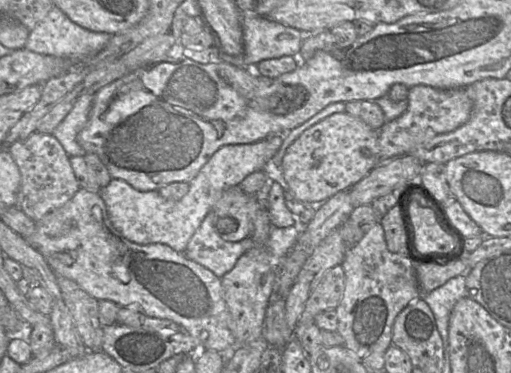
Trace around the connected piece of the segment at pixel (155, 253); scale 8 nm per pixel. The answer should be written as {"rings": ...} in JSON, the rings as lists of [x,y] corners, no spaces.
{"rings":[[[79,188],[63,206],[48,212],[35,222],[35,230],[27,241],[43,256],[56,275],[74,281],[96,300],[109,300],[123,308],[137,308],[149,317],[169,319],[197,338],[200,350],[210,349],[229,354],[236,347],[230,329],[230,314],[223,298],[221,279],[167,245],[141,245],[126,239],[113,226],[106,204],[99,193]]]}

